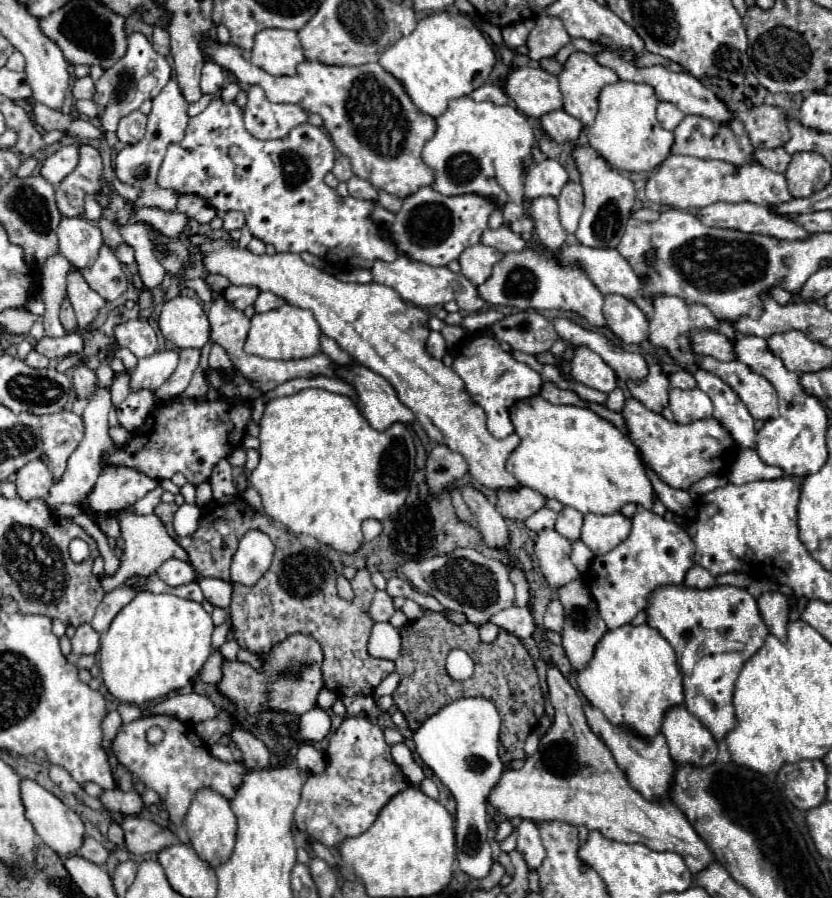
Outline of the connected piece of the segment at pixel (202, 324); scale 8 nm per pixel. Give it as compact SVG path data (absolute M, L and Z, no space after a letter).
M175 296L163 304L159 330L177 348L203 348L209 340L209 320L197 300Z

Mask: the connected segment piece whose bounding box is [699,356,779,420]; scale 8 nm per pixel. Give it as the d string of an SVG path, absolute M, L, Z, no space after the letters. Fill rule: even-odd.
M703 356L699 368L719 376L725 384L729 384L743 404L747 406L749 414L755 420L771 420L779 416L777 412L777 392L771 386L771 382L759 374L755 374L751 368L741 364L739 360L721 362L713 356Z

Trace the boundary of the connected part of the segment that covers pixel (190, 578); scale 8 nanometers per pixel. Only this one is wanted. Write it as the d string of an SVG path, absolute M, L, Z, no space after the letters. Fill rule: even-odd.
M177 558L167 560L167 562L159 568L157 576L159 576L165 584L169 584L169 586L189 584L189 582L195 582L195 578L197 578L193 566L191 566L189 562L185 562L185 560L177 560Z

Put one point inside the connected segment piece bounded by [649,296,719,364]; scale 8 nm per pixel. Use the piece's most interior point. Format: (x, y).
(669, 328)

